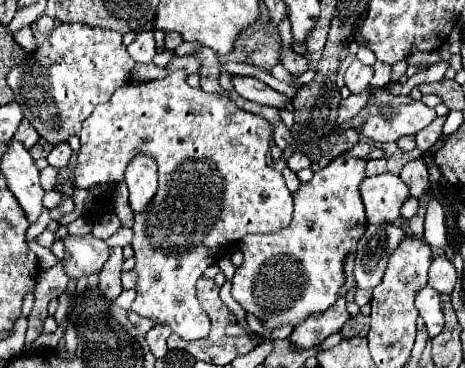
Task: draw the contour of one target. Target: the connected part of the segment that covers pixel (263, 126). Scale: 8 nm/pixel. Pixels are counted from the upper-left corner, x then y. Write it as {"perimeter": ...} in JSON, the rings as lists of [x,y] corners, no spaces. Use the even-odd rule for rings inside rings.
{"perimeter":[[[184,69],[180,71],[174,71],[170,73],[168,77],[164,79],[158,79],[158,81],[148,81],[148,83],[140,83],[140,85],[122,85],[120,89],[114,91],[112,99],[104,105],[98,105],[94,109],[94,113],[84,121],[82,125],[82,149],[80,149],[80,155],[78,155],[78,167],[74,171],[76,175],[76,187],[82,187],[82,189],[88,189],[92,185],[98,185],[103,183],[120,183],[124,181],[125,169],[129,161],[137,154],[152,155],[158,163],[158,177],[160,177],[160,185],[158,185],[158,191],[156,191],[156,197],[152,197],[152,201],[148,203],[148,209],[144,209],[144,213],[138,213],[134,217],[134,239],[132,239],[132,249],[134,249],[134,259],[136,259],[136,265],[134,265],[134,275],[136,275],[136,299],[132,303],[132,311],[142,315],[142,317],[150,317],[154,319],[156,323],[166,323],[172,327],[172,331],[188,341],[194,341],[194,339],[204,339],[208,335],[208,329],[210,329],[210,321],[208,321],[208,313],[204,313],[204,309],[200,307],[198,299],[196,299],[196,281],[202,277],[202,271],[210,265],[210,263],[218,263],[222,253],[224,253],[224,247],[228,251],[230,245],[234,245],[236,241],[240,241],[244,235],[248,233],[270,233],[270,231],[278,231],[282,227],[286,227],[292,219],[292,195],[284,183],[284,177],[280,171],[268,167],[266,163],[266,153],[270,149],[270,139],[272,139],[272,125],[260,117],[260,115],[252,115],[252,113],[246,113],[244,109],[236,107],[234,101],[222,93],[204,93],[204,89],[200,87],[190,87],[186,83],[186,77],[188,73]]]}

